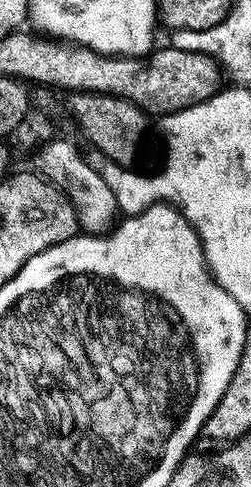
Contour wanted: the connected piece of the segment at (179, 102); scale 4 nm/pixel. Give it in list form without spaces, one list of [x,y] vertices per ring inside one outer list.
[[[69,45],[63,51],[63,93],[112,95],[128,99],[151,117],[162,117],[172,111],[192,107],[213,97],[224,86],[224,72],[218,63],[207,55],[189,53],[170,45],[160,46],[146,56],[144,67],[135,71],[136,60],[131,57],[102,55],[87,47]]]

